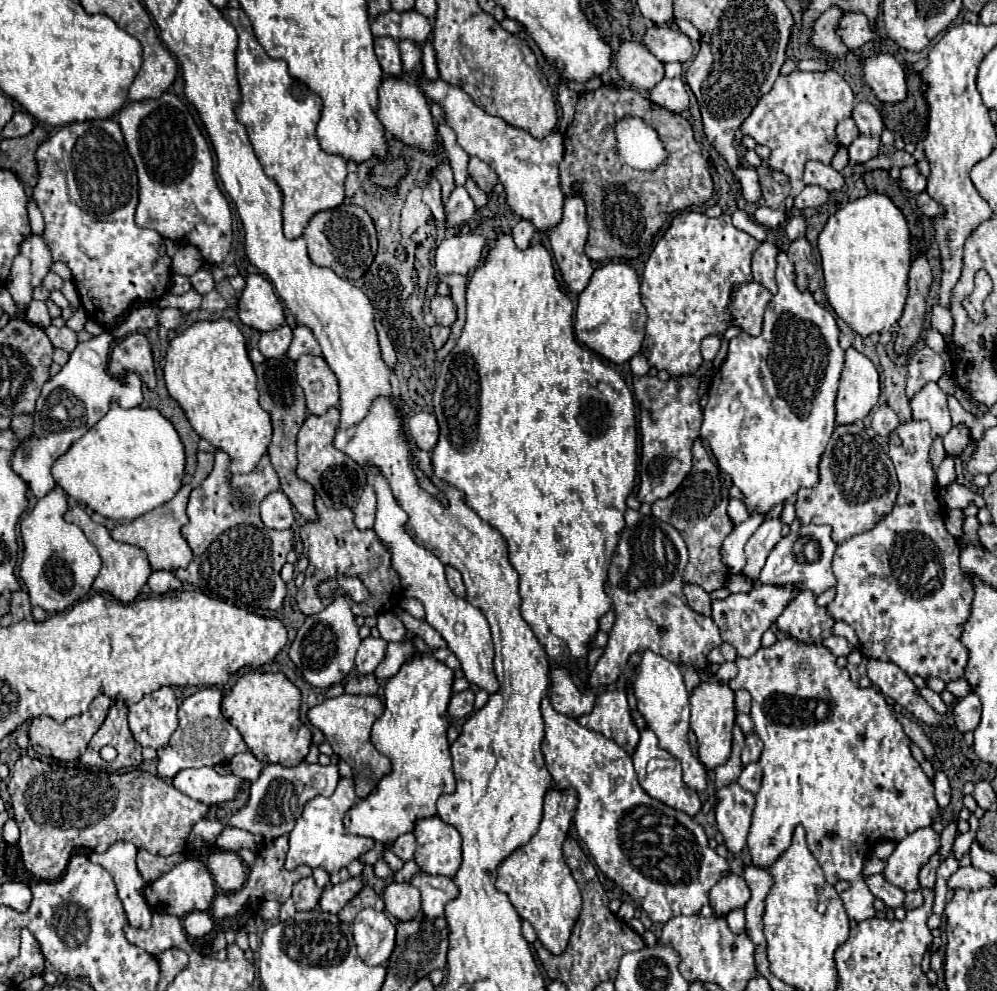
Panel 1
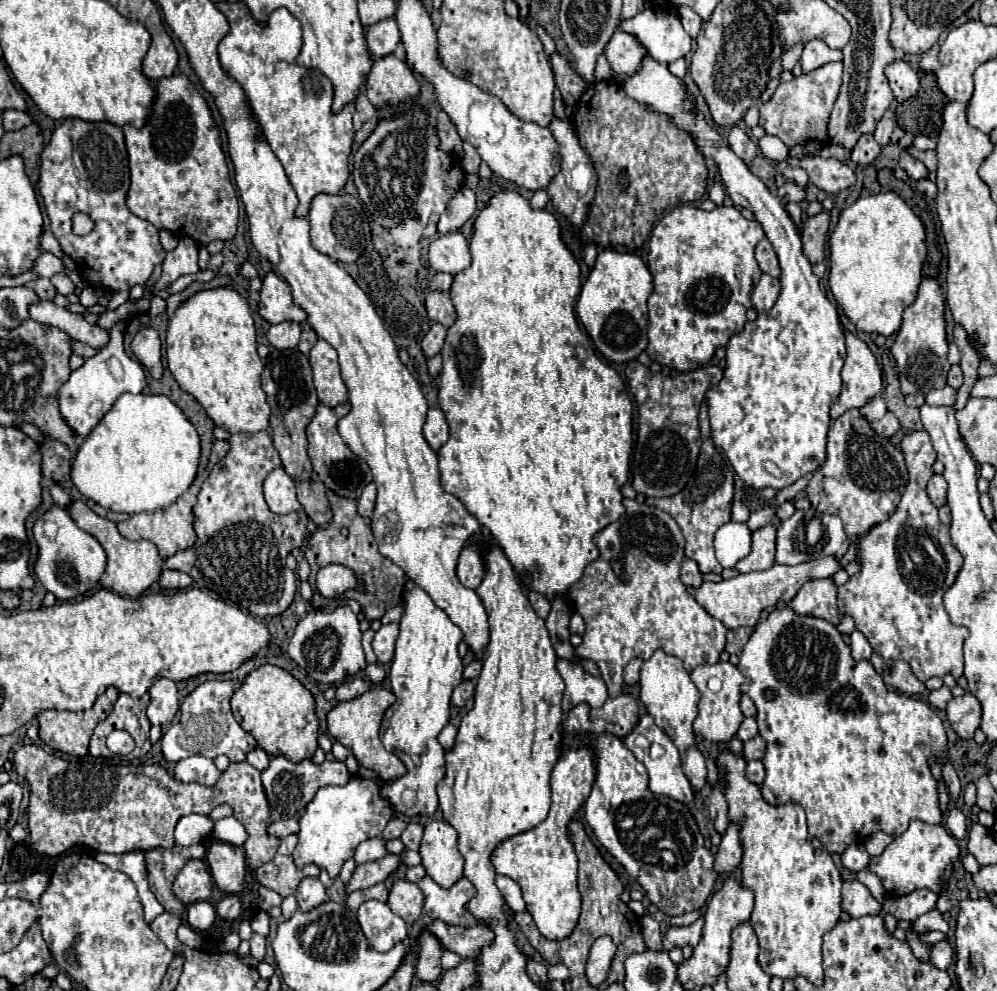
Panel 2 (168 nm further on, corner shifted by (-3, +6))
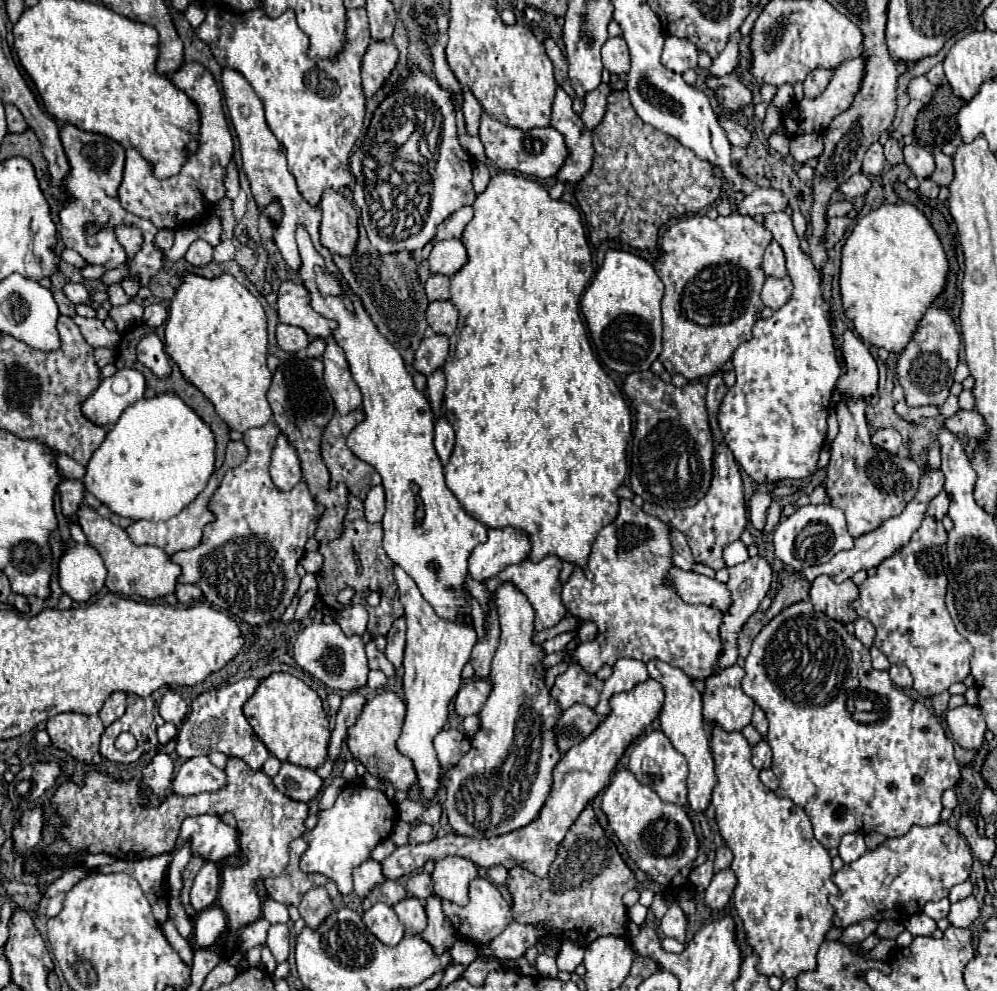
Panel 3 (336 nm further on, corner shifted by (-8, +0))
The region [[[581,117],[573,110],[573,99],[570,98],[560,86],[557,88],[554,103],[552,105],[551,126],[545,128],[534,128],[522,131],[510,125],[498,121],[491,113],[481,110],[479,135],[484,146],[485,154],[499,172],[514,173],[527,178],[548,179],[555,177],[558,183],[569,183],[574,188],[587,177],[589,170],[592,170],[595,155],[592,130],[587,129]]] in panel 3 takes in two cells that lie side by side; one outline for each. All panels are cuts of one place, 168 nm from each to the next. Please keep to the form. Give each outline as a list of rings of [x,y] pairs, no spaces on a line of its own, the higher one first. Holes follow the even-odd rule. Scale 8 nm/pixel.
[[[560,86],[557,88],[551,113],[551,127],[560,132],[565,139],[568,155],[561,169],[556,174],[558,183],[569,183],[574,188],[587,177],[589,170],[592,170],[595,155],[592,130],[587,129],[581,117],[573,110],[573,99],[570,98]]]
[[[481,110],[479,132],[485,154],[499,172],[514,173],[527,178],[548,179],[555,177],[568,155],[565,139],[554,127],[522,131],[498,121],[491,113]]]

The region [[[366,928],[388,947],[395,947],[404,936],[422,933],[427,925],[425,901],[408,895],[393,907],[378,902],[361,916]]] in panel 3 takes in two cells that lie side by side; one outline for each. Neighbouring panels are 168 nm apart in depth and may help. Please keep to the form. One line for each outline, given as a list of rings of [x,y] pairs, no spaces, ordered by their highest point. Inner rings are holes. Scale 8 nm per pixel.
[[[408,895],[396,905],[393,905],[398,919],[404,925],[405,936],[414,936],[422,933],[427,925],[425,901]]]
[[[378,902],[361,916],[366,928],[388,947],[395,947],[405,936],[404,925],[398,919],[394,908]]]

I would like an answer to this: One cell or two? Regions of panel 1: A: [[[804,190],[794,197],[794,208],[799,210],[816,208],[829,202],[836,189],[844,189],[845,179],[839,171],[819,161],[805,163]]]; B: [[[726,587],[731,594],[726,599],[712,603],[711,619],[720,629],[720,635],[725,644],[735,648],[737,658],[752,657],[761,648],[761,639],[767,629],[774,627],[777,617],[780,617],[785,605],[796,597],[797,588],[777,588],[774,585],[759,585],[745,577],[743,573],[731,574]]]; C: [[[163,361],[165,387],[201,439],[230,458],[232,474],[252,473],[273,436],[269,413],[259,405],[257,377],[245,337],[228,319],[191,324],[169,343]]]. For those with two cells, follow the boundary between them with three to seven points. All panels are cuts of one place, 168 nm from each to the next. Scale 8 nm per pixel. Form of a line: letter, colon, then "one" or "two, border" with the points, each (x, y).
A: two, border (806, 186), (808, 184), (817, 184), (833, 193)
B: two, border (755, 583), (748, 592), (735, 592), (731, 594)
C: one

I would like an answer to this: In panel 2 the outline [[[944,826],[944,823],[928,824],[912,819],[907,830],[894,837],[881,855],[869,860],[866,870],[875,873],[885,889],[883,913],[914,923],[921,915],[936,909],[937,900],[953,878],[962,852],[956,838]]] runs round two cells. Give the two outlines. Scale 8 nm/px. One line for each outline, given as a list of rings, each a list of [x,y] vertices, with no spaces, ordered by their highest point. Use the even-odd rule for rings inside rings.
[[[912,819],[907,830],[894,837],[881,855],[869,860],[866,870],[881,879],[886,898],[910,895],[912,891],[921,888],[937,894],[945,890],[953,878],[956,861],[962,851],[956,838],[944,826],[944,823],[928,824]]]
[[[926,888],[912,891],[903,897],[890,897],[882,903],[882,912],[898,920],[914,923],[921,915],[936,909],[940,894]]]

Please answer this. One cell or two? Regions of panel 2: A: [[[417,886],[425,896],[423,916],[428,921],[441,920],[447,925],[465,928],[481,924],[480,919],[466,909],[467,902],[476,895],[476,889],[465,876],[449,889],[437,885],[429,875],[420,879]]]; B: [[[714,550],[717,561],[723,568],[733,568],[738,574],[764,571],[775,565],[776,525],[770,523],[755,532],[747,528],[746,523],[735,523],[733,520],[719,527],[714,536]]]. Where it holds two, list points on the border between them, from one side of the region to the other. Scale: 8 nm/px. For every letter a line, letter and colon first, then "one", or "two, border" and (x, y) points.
A: one
B: two, border (752, 532), (749, 551), (733, 568)

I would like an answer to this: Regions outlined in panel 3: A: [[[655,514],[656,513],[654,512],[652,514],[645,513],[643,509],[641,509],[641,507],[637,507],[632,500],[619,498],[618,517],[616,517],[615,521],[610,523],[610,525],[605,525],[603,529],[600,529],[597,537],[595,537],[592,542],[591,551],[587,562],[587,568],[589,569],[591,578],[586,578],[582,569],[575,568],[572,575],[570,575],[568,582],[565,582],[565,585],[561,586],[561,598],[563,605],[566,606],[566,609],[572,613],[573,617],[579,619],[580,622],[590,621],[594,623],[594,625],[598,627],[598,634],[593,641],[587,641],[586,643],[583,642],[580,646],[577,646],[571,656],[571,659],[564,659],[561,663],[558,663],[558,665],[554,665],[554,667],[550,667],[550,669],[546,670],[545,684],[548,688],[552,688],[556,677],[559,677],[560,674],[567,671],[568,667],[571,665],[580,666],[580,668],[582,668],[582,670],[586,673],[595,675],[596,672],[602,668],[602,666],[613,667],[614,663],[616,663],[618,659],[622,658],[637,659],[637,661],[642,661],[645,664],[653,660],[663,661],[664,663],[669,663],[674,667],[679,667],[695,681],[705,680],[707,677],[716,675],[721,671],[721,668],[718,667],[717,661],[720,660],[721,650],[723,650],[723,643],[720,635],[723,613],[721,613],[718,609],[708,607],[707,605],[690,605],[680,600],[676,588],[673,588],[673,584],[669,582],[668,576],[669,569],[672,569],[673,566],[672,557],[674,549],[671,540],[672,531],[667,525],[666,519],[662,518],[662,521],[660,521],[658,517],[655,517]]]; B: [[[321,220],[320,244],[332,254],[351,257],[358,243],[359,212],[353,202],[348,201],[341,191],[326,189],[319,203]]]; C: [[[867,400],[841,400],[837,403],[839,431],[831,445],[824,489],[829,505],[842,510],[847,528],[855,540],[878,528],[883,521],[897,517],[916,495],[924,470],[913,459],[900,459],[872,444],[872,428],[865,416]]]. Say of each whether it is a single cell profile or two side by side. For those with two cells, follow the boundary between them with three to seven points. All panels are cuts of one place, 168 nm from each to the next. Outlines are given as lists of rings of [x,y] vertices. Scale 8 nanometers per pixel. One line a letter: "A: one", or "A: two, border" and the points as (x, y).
A: one
B: one
C: one

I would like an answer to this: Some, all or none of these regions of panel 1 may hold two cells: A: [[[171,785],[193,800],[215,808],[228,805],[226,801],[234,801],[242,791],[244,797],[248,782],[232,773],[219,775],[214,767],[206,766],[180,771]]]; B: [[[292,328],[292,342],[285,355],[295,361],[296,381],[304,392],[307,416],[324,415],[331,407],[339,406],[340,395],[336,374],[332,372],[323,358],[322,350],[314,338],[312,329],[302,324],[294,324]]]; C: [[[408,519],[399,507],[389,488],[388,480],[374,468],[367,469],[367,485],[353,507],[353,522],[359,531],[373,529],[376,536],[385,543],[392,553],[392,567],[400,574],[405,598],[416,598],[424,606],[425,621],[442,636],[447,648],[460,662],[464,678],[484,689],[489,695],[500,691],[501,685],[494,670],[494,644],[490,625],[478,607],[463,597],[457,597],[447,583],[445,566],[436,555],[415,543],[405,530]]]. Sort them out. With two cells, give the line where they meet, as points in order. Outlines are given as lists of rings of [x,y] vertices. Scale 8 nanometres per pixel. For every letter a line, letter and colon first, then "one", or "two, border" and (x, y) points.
A: one
B: two, border (322, 357), (302, 354), (296, 361)
C: two, border (367, 484), (373, 488), (376, 498), (373, 528)

